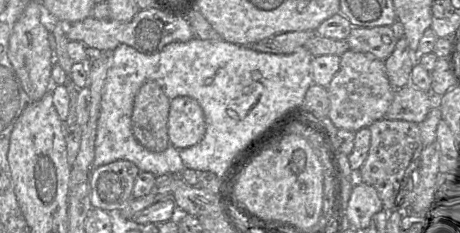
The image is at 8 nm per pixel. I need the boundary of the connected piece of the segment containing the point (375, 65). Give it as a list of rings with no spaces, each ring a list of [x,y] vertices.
[[[348,50],[340,56],[339,70],[326,90],[330,100],[328,118],[333,125],[337,129],[357,132],[384,118],[396,89],[388,80],[384,61],[371,53]]]

